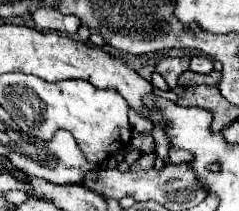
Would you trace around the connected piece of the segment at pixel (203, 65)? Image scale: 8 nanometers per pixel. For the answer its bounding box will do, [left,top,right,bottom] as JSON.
[191,56,213,74]

